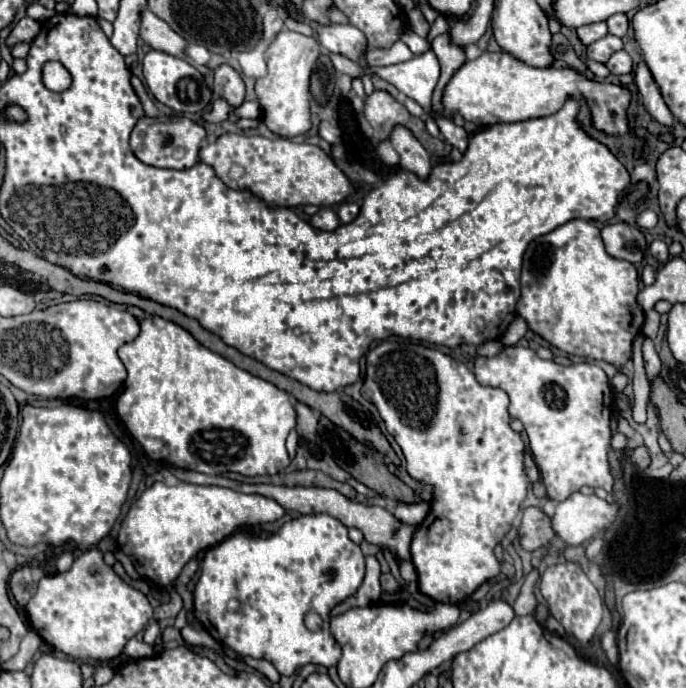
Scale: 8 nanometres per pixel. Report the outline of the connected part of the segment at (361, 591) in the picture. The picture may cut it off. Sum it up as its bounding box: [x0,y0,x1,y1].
[331,557,381,617]

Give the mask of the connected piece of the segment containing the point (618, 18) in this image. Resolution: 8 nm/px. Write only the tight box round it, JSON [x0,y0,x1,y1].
[605,13,629,37]

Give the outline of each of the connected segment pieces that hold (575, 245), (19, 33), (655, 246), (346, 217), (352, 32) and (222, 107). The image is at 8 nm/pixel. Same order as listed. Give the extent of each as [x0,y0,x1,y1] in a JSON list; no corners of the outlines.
[[517,219,645,369],[7,17,39,47],[649,241,669,263],[339,203,360,223],[311,23,367,61],[203,99,231,123]]

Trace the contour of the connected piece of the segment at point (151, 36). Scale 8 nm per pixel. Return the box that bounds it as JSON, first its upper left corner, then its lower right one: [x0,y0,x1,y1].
[141,11,187,57]

